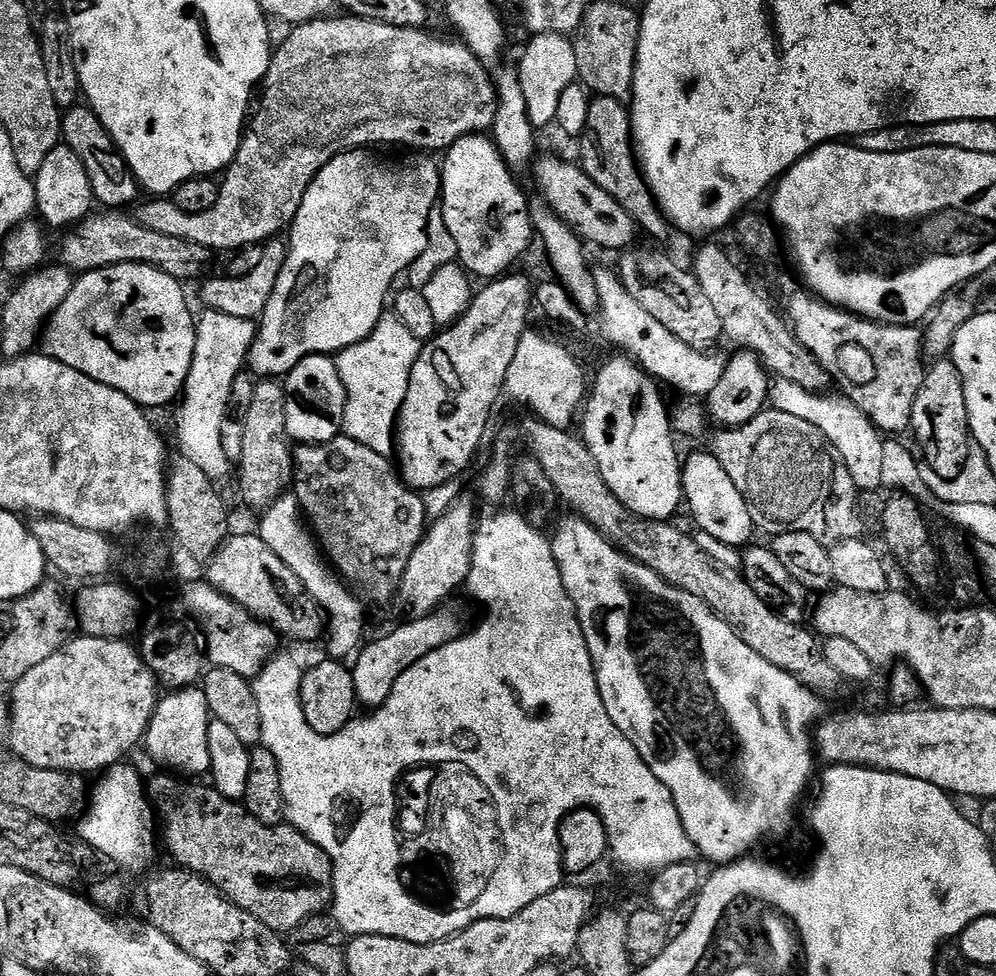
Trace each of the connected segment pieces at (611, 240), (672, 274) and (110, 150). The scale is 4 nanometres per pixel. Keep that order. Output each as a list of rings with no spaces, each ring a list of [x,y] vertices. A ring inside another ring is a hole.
[[[541,155],[535,161],[536,184],[540,187],[543,203],[553,208],[556,216],[562,222],[566,222],[576,235],[584,241],[585,245],[596,248],[609,248],[615,254],[623,253],[631,249],[637,243],[636,232],[638,226],[602,186],[598,186],[589,176],[579,163],[568,160],[559,160],[556,156]]]
[[[639,248],[625,251],[619,257],[621,260],[618,267],[619,278],[634,302],[638,302],[638,306],[642,306],[642,310],[649,312],[657,322],[662,322],[662,326],[666,326],[674,338],[682,338],[686,346],[705,353],[715,349],[712,347],[721,343],[724,334],[722,322],[695,275],[652,248]]]
[[[77,106],[69,108],[62,116],[62,140],[70,150],[77,155],[82,162],[82,166],[86,168],[86,174],[89,175],[90,186],[95,196],[95,203],[103,206],[108,210],[124,210],[127,204],[135,205],[141,199],[142,189],[140,183],[137,182],[136,176],[130,170],[130,166],[126,162],[126,158],[117,150],[116,143],[110,138],[110,134],[102,126],[102,122],[92,113],[92,109],[87,106]]]

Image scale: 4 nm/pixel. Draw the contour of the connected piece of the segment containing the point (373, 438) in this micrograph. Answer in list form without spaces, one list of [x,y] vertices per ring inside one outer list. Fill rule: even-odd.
[[[385,318],[362,342],[346,349],[335,357],[338,374],[342,378],[342,386],[346,390],[346,410],[344,411],[343,435],[354,442],[362,442],[362,446],[370,446],[378,454],[391,457],[394,452],[394,433],[400,419],[400,407],[404,405],[406,390],[410,386],[410,374],[414,370],[414,362],[420,357],[422,344],[402,326],[395,318]]]

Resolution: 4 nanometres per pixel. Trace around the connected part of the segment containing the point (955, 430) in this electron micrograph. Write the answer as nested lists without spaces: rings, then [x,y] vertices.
[[[950,358],[935,361],[925,371],[924,381],[918,390],[918,398],[914,398],[914,414],[912,415],[911,435],[916,435],[916,444],[919,455],[923,463],[928,464],[939,478],[944,480],[954,480],[958,474],[962,473],[962,468],[966,465],[967,454],[974,445],[972,438],[972,427],[968,421],[968,411],[966,410],[966,394],[964,393],[964,383],[962,374],[958,374],[958,366]]]

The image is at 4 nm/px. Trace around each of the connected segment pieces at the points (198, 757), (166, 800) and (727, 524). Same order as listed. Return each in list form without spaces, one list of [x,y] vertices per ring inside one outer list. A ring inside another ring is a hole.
[[[185,688],[165,697],[156,705],[155,714],[144,739],[145,750],[147,748],[154,761],[168,767],[165,769],[177,773],[207,775],[211,771],[209,726],[212,719],[203,689]]]
[[[172,774],[156,776],[147,785],[146,792],[162,829],[162,844],[172,855],[171,863],[183,871],[200,876],[207,884],[215,886],[231,904],[237,904],[246,914],[252,914],[270,930],[281,934],[293,932],[311,916],[327,913],[332,906],[334,878],[332,860],[306,834],[285,822],[263,824],[254,818],[243,803],[227,800],[211,786],[183,784]]]
[[[711,451],[696,452],[689,460],[683,461],[682,483],[686,508],[692,511],[697,526],[710,539],[716,540],[717,545],[728,544],[739,549],[751,541],[748,539],[752,536],[754,513],[748,507],[747,500],[742,498],[742,494],[738,494],[738,486],[730,482],[730,474],[722,470],[722,462],[718,462],[718,458],[712,455]]]

